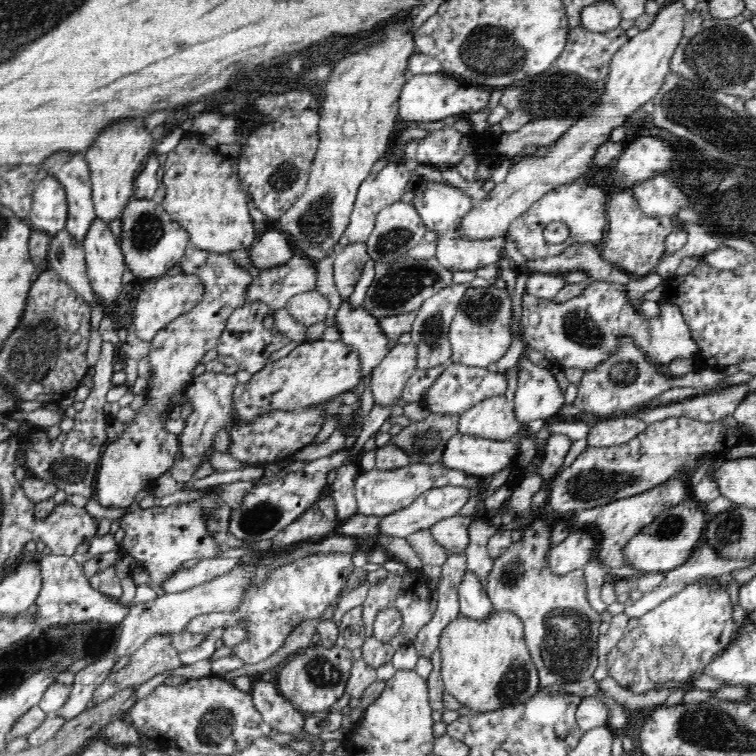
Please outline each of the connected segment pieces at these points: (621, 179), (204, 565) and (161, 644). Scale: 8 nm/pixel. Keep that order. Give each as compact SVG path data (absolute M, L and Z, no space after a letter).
M639 136L626 145L611 174L616 186L629 189L634 183L661 175L674 158L672 148L654 136Z
M221 558L200 559L196 564L192 560L184 567L177 568L165 581L161 582L164 592L177 593L189 588L208 582L221 574L226 574L236 565L242 564L241 558Z
M170 634L150 636L123 668L116 673L110 673L101 685L94 690L92 696L95 704L110 698L115 692L138 687L146 680L184 665L180 660L179 652L172 646Z

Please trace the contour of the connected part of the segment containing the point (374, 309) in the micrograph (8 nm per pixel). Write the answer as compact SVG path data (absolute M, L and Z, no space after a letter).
M436 256L429 259L406 259L405 262L375 261L375 277L364 298L363 307L376 319L420 310L422 303L452 284L452 271L444 268Z

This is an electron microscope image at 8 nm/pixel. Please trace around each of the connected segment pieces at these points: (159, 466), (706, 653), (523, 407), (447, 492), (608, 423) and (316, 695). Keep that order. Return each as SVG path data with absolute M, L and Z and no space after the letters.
M188 244L179 261L184 273L200 277L205 290L203 299L192 310L159 330L150 343L148 357L152 364L152 375L145 393L147 402L137 412L135 419L126 425L123 435L117 441L109 442L101 454L94 497L104 508L129 507L140 491L153 489L158 478L174 464L174 456L179 450L179 436L164 429L174 408L171 398L186 394L188 384L194 378L194 369L202 363L208 351L217 348L229 316L246 304L245 292L252 277L228 255L200 250Z
M701 579L688 584L656 608L639 617L631 618L622 639L607 654L608 676L637 694L646 693L654 689L655 684L668 680L684 683L696 677L713 660L712 656L728 648L737 635L738 628L732 620L732 603L726 589L726 586L717 584L709 586L707 579Z
M520 356L516 364L518 390L514 398L516 421L529 425L536 420L550 421L565 403L565 392L552 374L550 367L540 368L528 356Z
M441 487L424 492L413 504L402 510L381 517L379 534L375 542L385 541L390 536L407 538L413 532L429 529L430 526L458 515L458 511L470 499L470 489L464 487Z
M629 415L604 418L591 426L586 437L587 446L618 446L643 433L648 426L650 426L648 423L631 418Z
M335 644L332 648L310 646L292 654L276 669L278 690L296 710L310 715L327 710L342 698L347 685L353 659L352 651Z

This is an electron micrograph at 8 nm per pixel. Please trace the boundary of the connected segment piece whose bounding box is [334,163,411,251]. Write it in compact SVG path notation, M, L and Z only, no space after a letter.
M388 163L379 172L370 173L359 186L356 200L352 208L348 226L340 237L340 242L334 246L338 251L343 246L350 243L366 243L375 227L375 220L385 206L400 201L400 197L405 193L406 184L410 178L410 172L400 163Z

